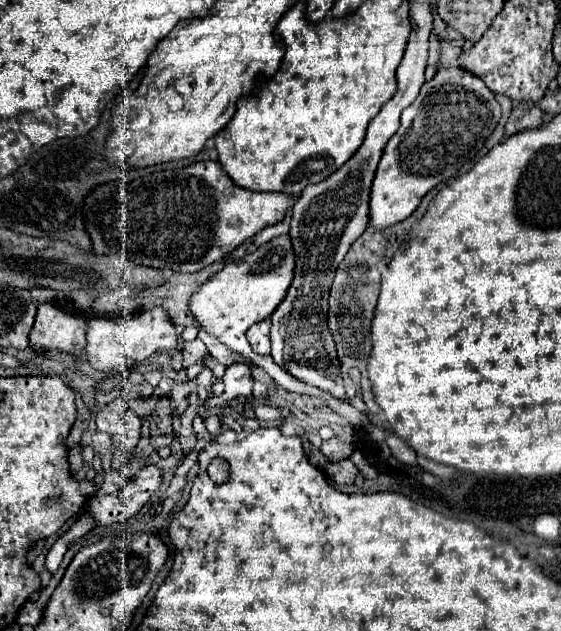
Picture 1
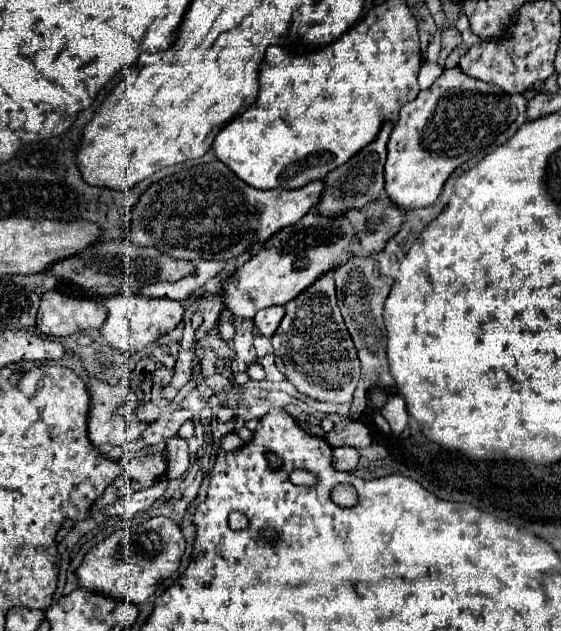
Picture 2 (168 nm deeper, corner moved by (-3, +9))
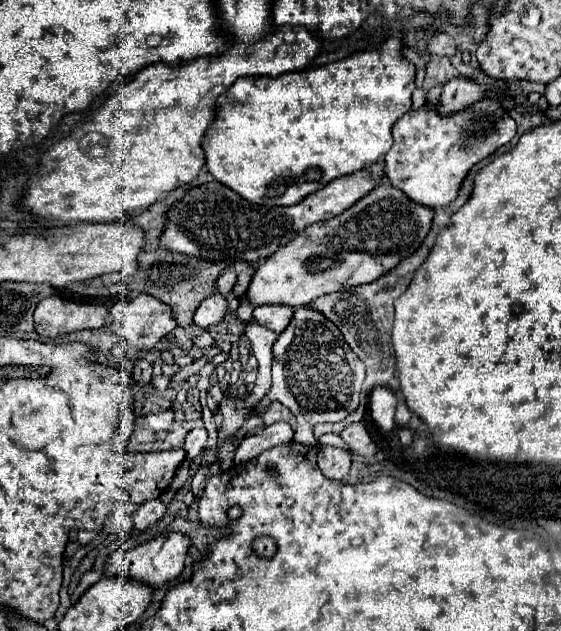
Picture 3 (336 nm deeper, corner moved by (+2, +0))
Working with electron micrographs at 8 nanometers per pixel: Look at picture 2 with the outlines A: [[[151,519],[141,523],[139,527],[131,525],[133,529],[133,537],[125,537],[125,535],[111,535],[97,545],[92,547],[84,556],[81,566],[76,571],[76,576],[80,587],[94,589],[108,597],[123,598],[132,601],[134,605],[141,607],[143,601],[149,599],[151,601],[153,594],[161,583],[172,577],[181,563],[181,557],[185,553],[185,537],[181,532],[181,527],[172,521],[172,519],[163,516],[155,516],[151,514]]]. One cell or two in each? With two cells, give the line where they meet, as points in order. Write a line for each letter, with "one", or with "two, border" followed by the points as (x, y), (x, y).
A: one

